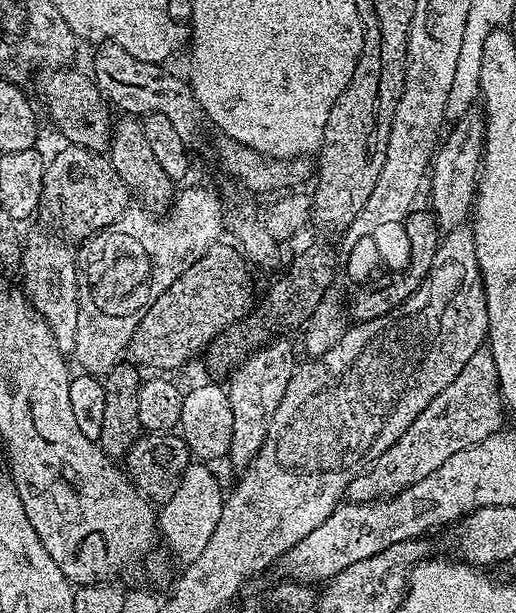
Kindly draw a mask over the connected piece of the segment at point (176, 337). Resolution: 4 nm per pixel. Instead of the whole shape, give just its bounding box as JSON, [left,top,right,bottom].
[127,241,253,373]

